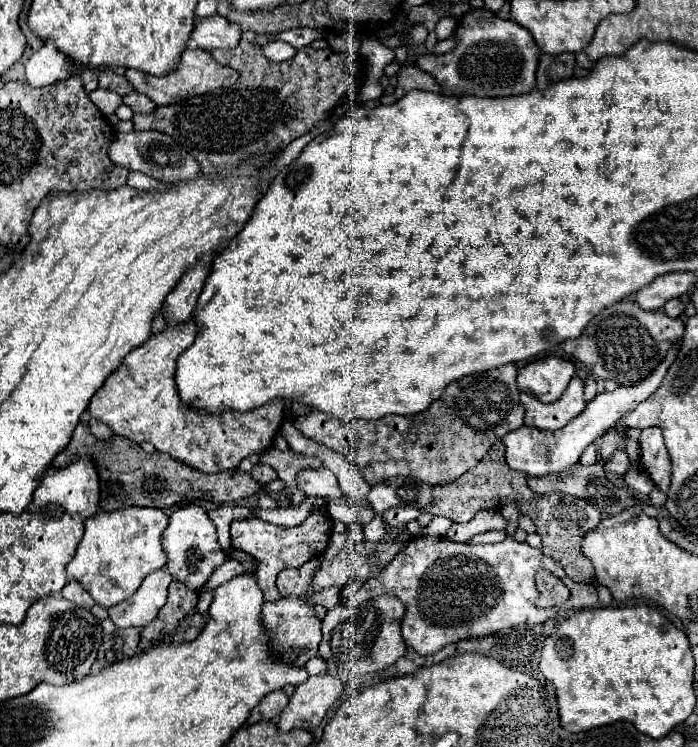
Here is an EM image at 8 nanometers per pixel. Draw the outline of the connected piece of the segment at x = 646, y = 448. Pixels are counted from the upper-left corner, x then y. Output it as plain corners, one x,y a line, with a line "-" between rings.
658,427
641,430
639,444
641,444
641,462
645,472
659,490
667,492
671,484
671,458
663,442
662,430

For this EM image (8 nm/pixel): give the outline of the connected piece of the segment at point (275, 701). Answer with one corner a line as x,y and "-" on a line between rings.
275,690
275,692
267,694
267,696
259,702
259,706
253,708
253,712
251,712
247,724
255,724
255,722
261,722
261,720
275,722
287,704
289,704
289,698
285,696
285,692
283,692
283,690

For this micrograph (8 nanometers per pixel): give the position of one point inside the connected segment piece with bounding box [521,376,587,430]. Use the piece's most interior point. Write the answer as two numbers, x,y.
552,416

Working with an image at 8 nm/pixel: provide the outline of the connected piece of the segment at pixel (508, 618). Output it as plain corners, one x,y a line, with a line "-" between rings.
415,536
397,552
379,576
365,580
351,600
363,602
379,594
391,594
403,600
407,606
401,624
403,640
417,654
427,656
439,652
449,642
489,636
515,624
539,624
553,618
555,608
535,606
539,598
535,572
541,568
557,574
571,590
563,608
581,610
597,606
595,586
573,582
563,566
545,556
541,548
531,548
527,542
515,542
511,536
499,544
459,544
443,536

